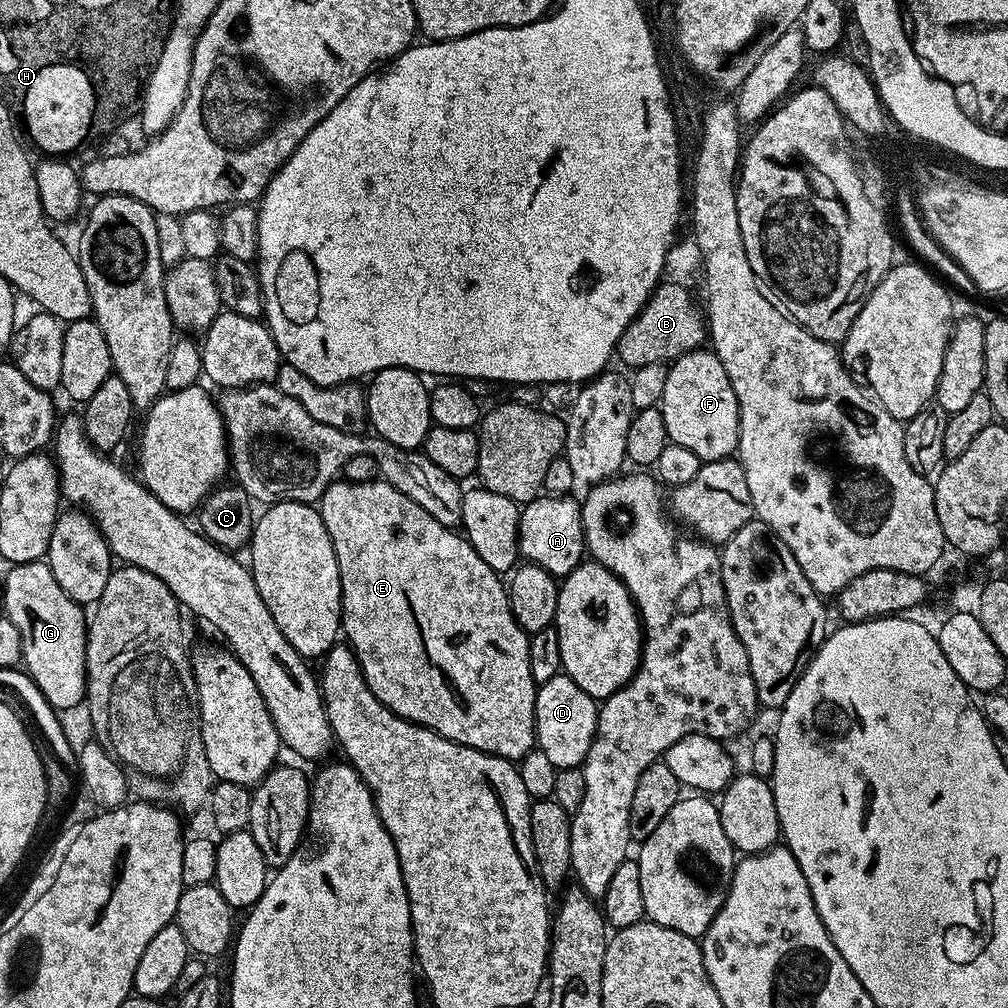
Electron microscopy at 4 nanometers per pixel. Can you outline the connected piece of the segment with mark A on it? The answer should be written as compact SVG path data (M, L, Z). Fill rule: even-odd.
M541 494L520 509L520 556L527 563L537 564L539 568L557 578L569 576L586 556L582 504L579 499L572 499L571 495L550 496Z

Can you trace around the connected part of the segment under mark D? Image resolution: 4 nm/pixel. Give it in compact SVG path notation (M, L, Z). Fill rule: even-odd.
M566 675L550 678L536 689L536 742L538 750L557 770L581 767L596 733L597 701Z

